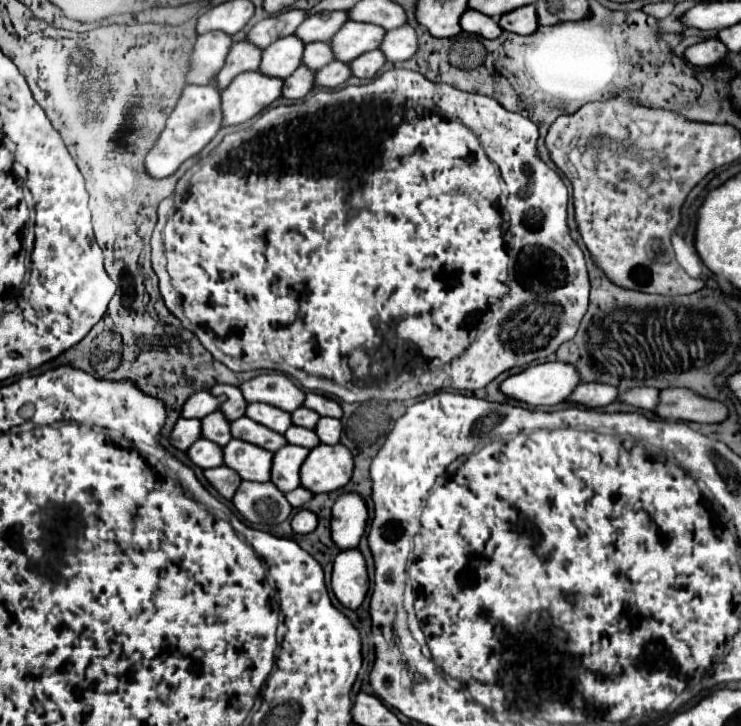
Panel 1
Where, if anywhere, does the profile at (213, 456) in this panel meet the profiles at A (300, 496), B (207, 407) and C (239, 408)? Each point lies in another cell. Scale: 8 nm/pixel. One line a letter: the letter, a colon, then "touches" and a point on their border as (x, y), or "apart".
A: apart
B: apart
C: apart

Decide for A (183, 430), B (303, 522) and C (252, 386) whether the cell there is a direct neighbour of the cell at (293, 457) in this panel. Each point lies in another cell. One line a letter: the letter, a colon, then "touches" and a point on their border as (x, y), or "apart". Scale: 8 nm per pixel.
A: apart
B: apart
C: apart

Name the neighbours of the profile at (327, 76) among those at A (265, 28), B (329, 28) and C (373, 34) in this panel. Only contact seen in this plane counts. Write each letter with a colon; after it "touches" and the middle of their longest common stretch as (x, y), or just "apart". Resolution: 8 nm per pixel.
A: apart
B: apart
C: touches (341, 61)

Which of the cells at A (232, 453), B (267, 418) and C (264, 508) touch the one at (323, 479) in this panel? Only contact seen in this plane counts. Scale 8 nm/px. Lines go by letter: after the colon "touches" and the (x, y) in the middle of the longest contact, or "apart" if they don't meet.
A: apart
B: apart
C: apart

